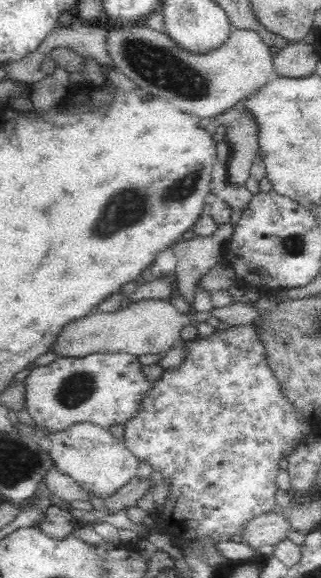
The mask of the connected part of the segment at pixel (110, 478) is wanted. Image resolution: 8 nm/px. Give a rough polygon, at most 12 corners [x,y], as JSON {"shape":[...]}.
{"shape":[[92,423],[53,431],[57,468],[104,497],[139,459]]}

